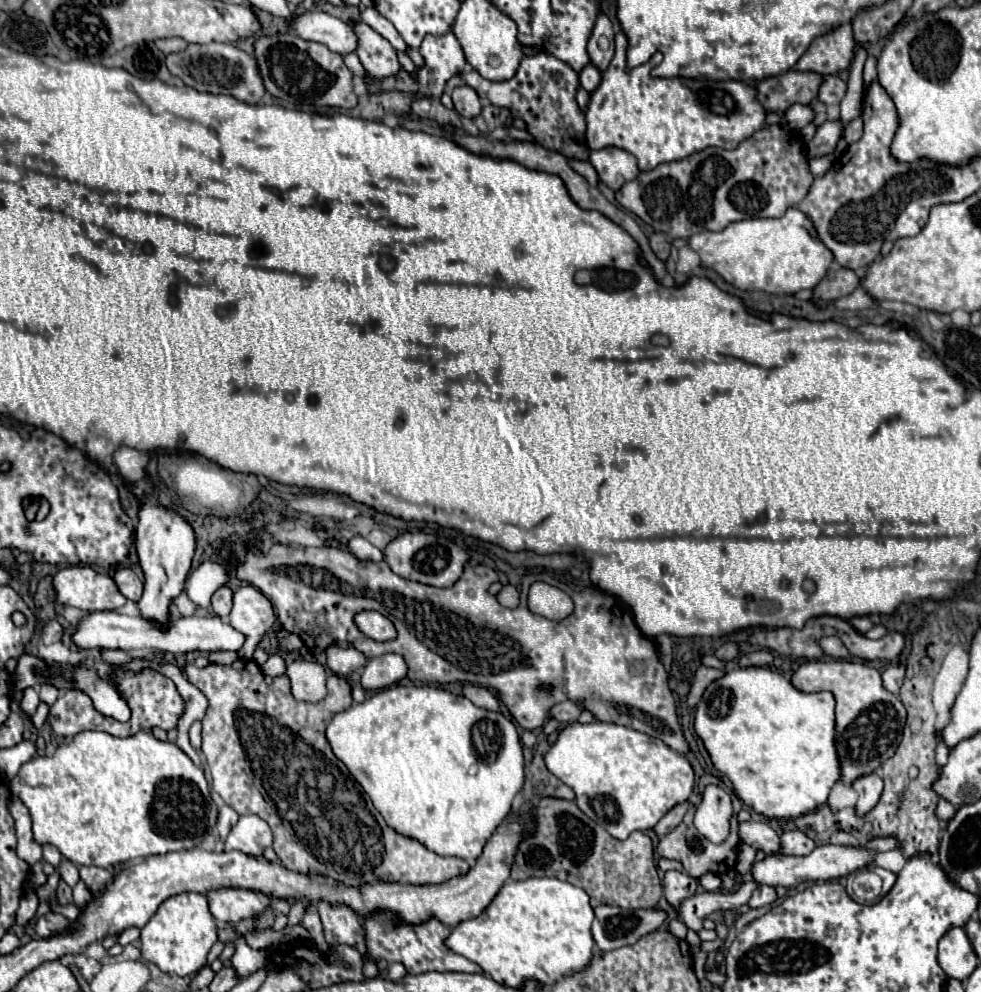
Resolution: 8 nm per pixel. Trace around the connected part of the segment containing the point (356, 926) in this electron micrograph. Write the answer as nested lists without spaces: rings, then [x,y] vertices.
[[[318,901],[316,907],[318,907],[318,913],[320,913],[322,927],[324,927],[324,937],[330,945],[346,943],[346,945],[360,949],[360,953],[364,953],[368,957],[360,917],[350,907],[332,905],[332,903],[326,903],[326,901]]]

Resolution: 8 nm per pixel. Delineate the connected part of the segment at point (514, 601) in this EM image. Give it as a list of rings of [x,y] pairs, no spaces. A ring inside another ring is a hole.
[[[504,585],[502,591],[496,595],[496,599],[498,599],[500,605],[514,609],[518,605],[518,591],[516,591],[514,585]]]

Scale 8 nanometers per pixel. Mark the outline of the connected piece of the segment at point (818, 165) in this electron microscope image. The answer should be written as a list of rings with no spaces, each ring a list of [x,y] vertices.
[[[824,155],[824,157],[816,157],[808,161],[808,167],[814,177],[822,177],[832,167],[832,161],[834,161],[834,155]]]

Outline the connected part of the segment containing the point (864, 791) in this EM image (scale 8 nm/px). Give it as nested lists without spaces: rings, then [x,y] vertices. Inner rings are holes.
[[[872,773],[872,775],[868,775],[868,777],[860,777],[860,779],[856,779],[854,783],[852,783],[852,787],[854,787],[854,791],[858,793],[858,801],[856,801],[856,805],[854,805],[854,809],[856,809],[856,815],[866,815],[874,805],[876,805],[876,801],[880,799],[880,795],[882,795],[882,779],[876,775],[876,773]]]

